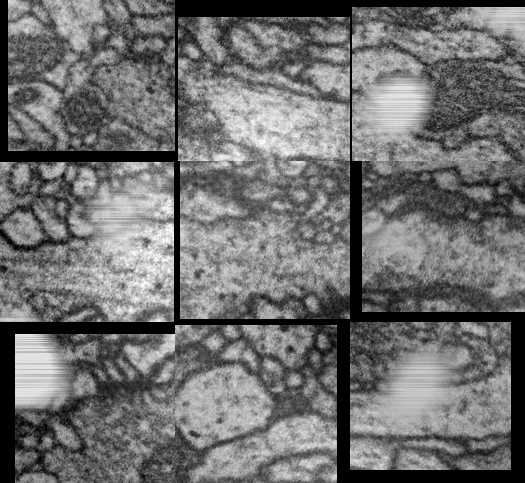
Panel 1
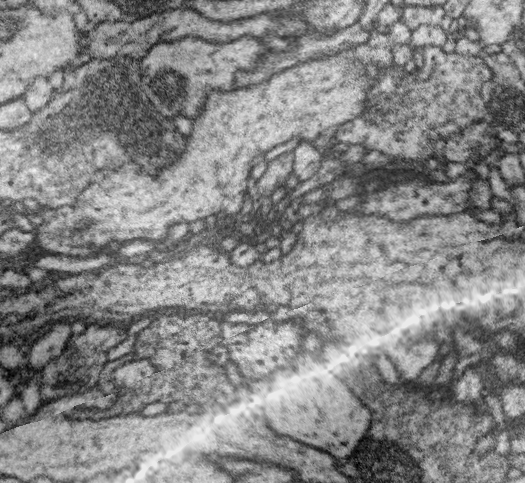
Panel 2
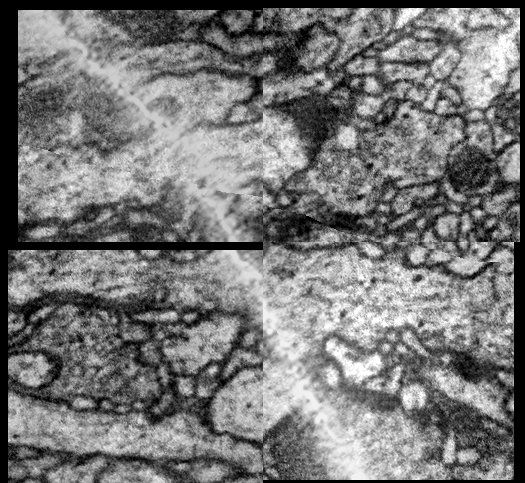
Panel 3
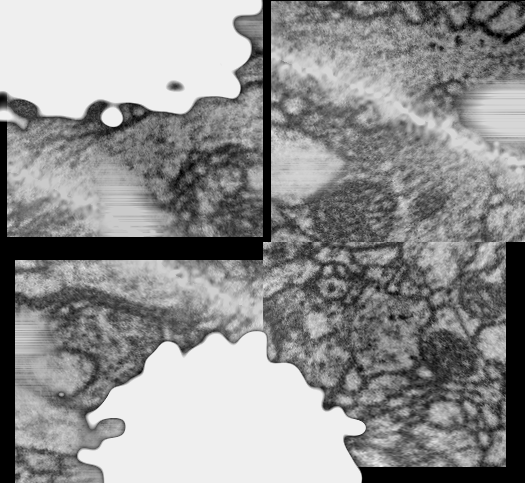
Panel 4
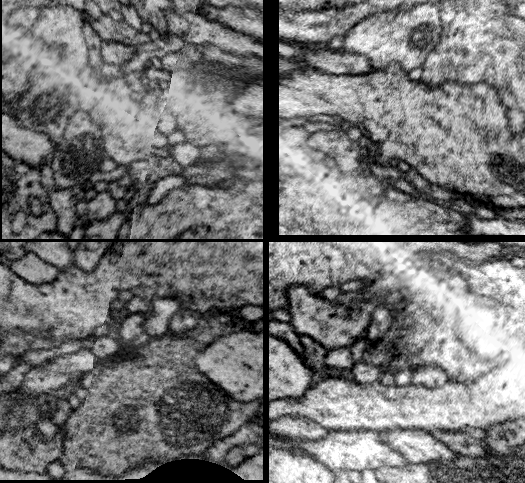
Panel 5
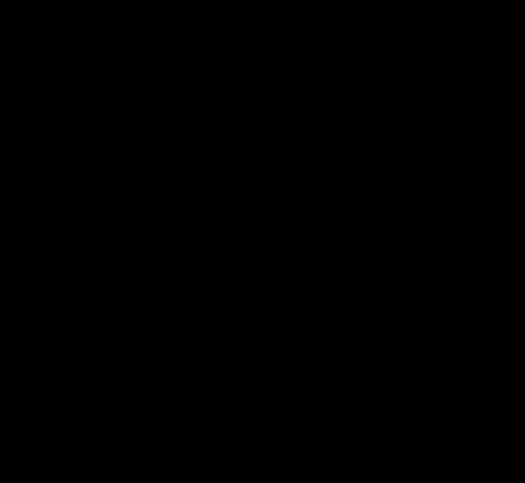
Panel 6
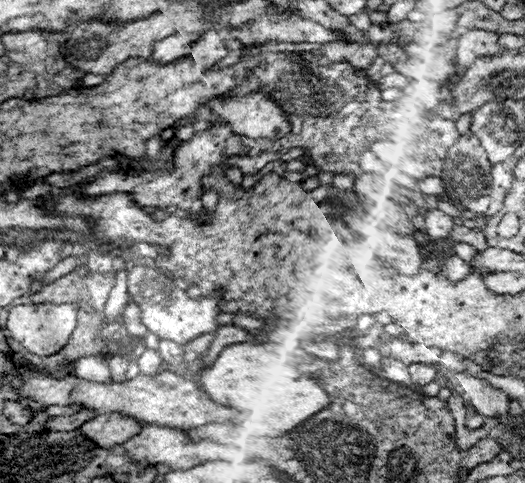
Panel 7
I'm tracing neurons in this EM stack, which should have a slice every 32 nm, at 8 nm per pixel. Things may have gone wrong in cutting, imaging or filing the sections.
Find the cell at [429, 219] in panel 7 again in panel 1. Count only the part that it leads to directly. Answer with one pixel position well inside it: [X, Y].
[83, 188]

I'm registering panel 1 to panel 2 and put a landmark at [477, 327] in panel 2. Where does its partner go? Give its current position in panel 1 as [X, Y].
[67, 317]

